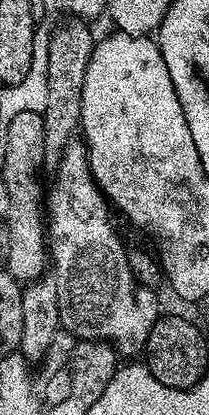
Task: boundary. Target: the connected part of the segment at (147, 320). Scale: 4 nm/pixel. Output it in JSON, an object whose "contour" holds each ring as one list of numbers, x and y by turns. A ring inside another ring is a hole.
{"contour":[[71,141,64,149,58,166,53,168,52,175,54,180,49,180,48,194,44,199,44,207,48,212,48,249,52,254,52,271,56,276,56,293,58,294,58,322,63,332,75,335,77,339,96,339,104,343,109,343,119,356,134,357,134,355,143,350,148,341,148,333,152,333,152,325,160,317,160,310,158,311,158,303,155,292,148,290,146,287,140,287,134,282,132,277,132,269,128,269,128,257,126,252,128,250,127,244,122,244,122,239,118,236,118,231,114,228,114,223,110,220,110,211,112,212,111,204,108,202,102,190,98,187,98,182,94,179,94,174,90,171,90,152,86,149,85,142]]}

